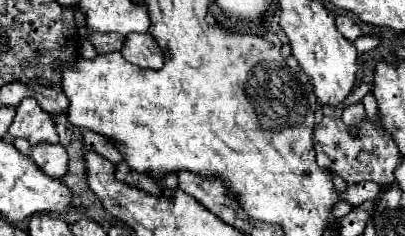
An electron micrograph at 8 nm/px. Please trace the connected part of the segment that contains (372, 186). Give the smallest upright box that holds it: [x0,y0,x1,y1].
[337,183,381,207]

